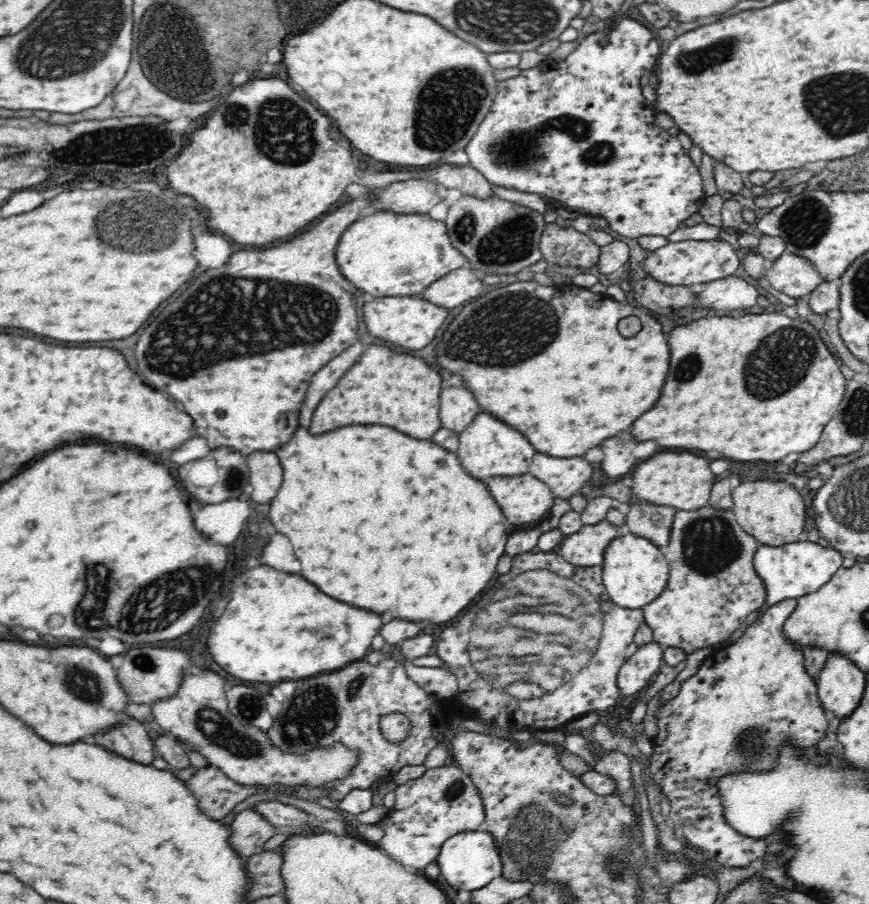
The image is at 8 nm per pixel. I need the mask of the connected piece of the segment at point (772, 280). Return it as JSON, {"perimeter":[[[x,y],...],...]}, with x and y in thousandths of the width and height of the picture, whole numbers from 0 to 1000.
{"perimeter":[[[904,277],[887,289],[880,306],[888,319],[913,331],[928,330],[947,311],[945,303],[929,285]]]}

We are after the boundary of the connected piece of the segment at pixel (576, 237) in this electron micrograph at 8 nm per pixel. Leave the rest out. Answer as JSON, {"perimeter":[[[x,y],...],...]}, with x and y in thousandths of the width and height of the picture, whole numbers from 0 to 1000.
{"perimeter":[[[639,246],[628,247],[621,263],[625,287],[635,294],[658,294],[681,296],[689,289],[692,273],[672,258],[656,251],[647,251]]]}

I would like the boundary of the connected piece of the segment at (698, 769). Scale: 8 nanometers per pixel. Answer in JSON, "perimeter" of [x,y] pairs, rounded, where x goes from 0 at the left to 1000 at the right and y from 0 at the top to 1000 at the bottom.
{"perimeter":[[[916,662],[899,664],[895,668],[888,668],[888,670],[879,673],[873,684],[857,695],[852,706],[827,719],[823,719],[820,723],[815,725],[809,730],[809,736],[804,739],[804,742],[796,748],[795,751],[784,757],[784,762],[779,771],[765,777],[761,781],[761,784],[756,787],[758,808],[756,813],[749,817],[751,834],[746,843],[748,853],[753,856],[755,871],[758,872],[758,874],[766,879],[766,884],[771,886],[771,897],[768,906],[777,919],[783,920],[787,925],[792,934],[796,934],[796,936],[801,938],[809,938],[810,944],[819,951],[822,957],[829,956],[840,960],[856,960],[864,954],[868,954],[870,949],[875,949],[880,942],[884,942],[884,933],[880,931],[880,929],[864,929],[850,923],[835,910],[835,906],[833,906],[833,902],[831,902],[832,893],[830,892],[830,883],[827,883],[826,879],[825,864],[830,860],[833,860],[834,856],[845,855],[846,853],[872,853],[888,850],[888,847],[891,847],[891,841],[893,841],[893,836],[895,836],[895,825],[900,823],[900,819],[911,819],[914,825],[923,825],[921,830],[928,830],[928,832],[930,832],[930,830],[937,830],[944,816],[951,812],[951,805],[953,805],[954,789],[951,788],[942,773],[938,751],[934,750],[926,740],[924,716],[906,706],[901,698],[904,686],[908,685],[911,676],[916,673]]]}

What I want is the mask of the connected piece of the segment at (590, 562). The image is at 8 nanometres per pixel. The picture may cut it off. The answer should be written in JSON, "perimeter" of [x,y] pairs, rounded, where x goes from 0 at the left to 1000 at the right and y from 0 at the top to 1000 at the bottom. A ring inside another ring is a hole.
{"perimeter":[[[697,574],[686,580],[671,580],[665,588],[649,592],[640,611],[665,627],[693,625],[695,606],[710,593],[709,582]]]}

